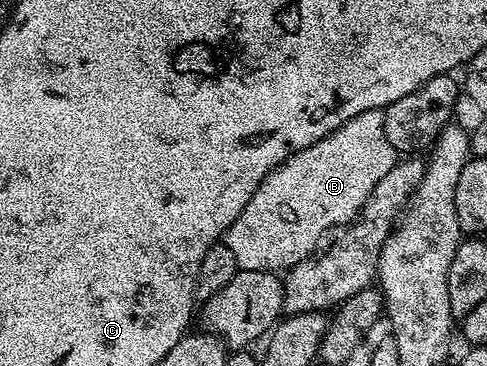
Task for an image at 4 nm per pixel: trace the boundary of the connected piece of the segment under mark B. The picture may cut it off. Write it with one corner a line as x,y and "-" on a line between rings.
383,110
361,112
361,116
353,116
343,122
341,128
334,130
327,138
317,140
317,144
290,154
281,165
269,171
265,180
259,181
257,192
253,192
241,216
237,216
237,220
233,220
227,229
225,241
239,269
286,272
298,262
312,257
317,250
315,245
322,240
326,230
334,226
346,227
359,217
359,211
369,200
373,188
377,188
381,176
392,170
396,161
397,152
385,136

